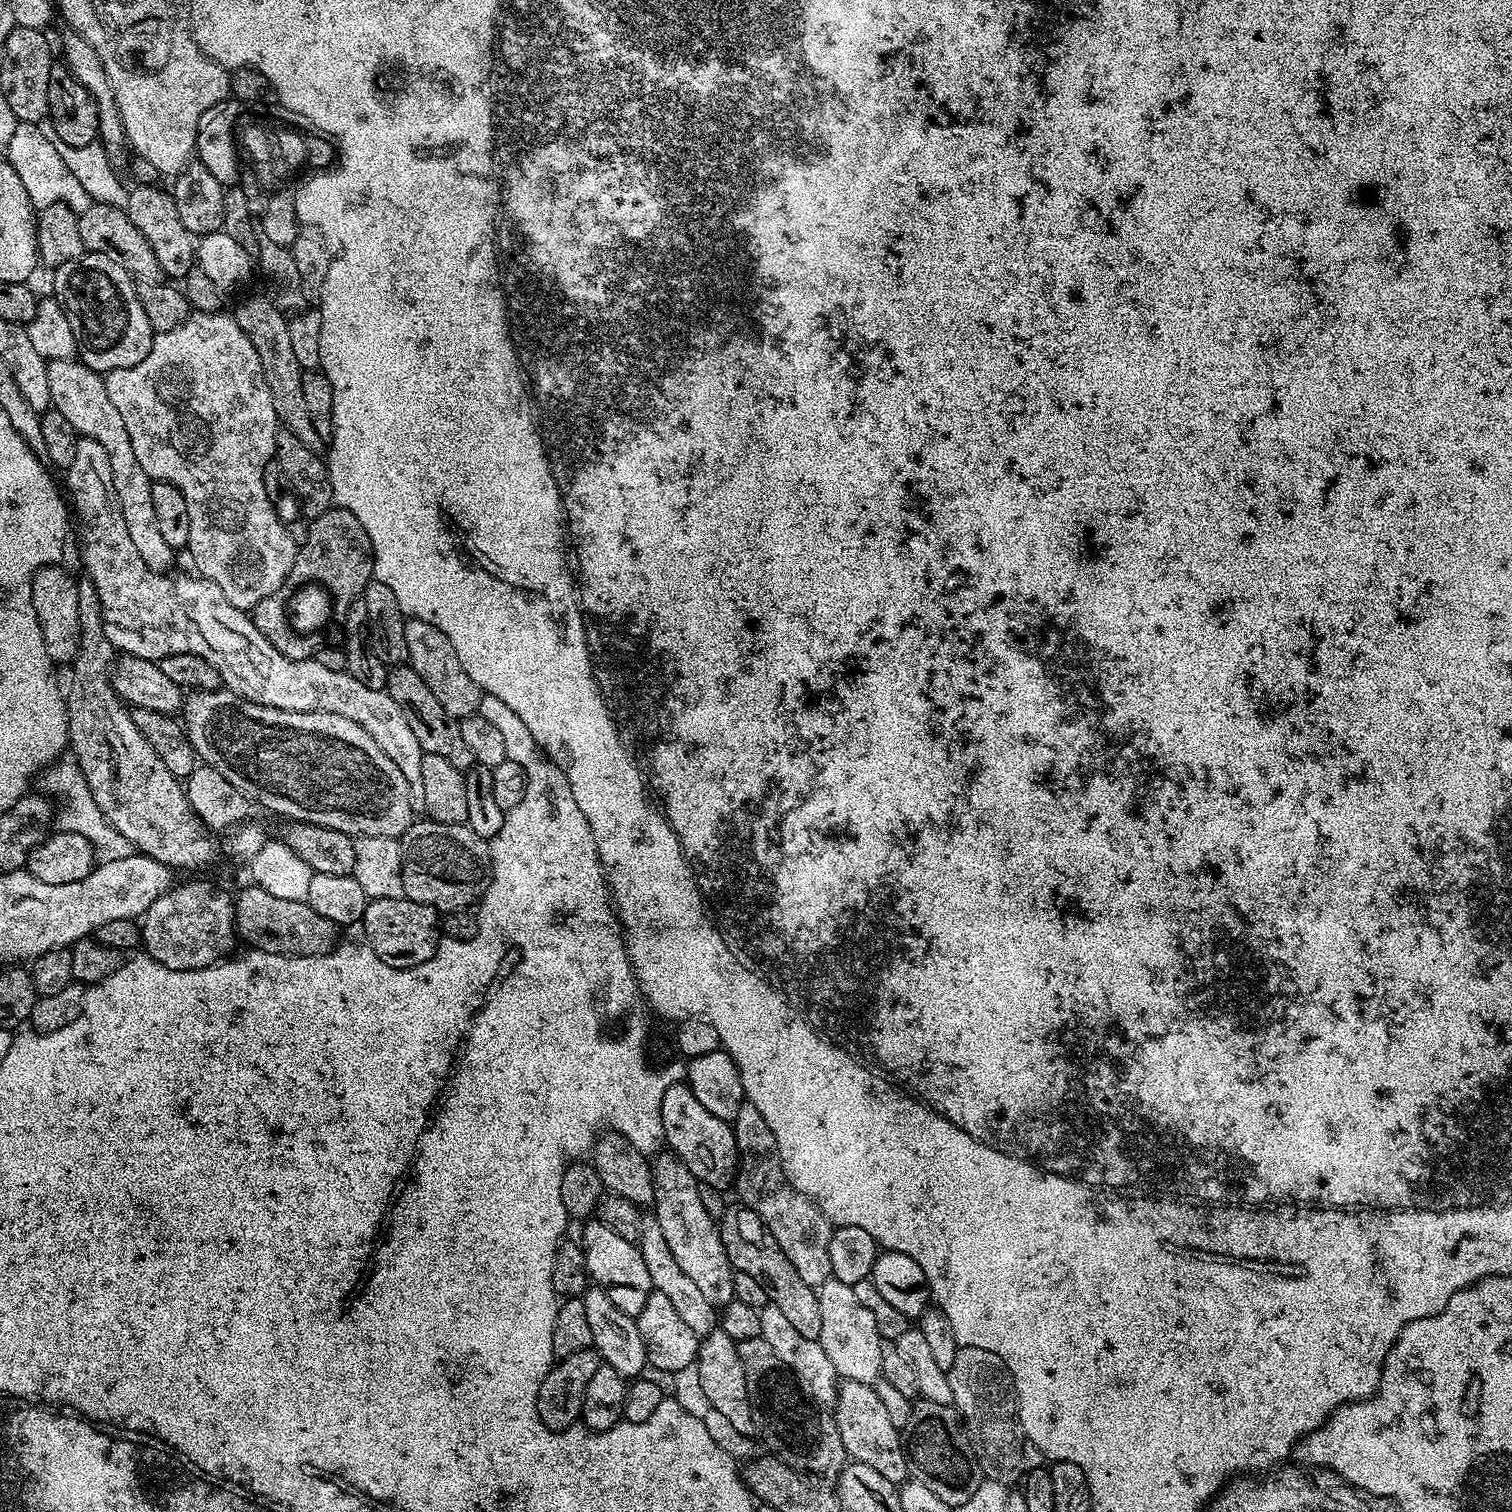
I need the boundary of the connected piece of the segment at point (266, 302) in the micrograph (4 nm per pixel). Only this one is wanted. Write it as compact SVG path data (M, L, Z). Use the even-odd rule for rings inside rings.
M267 295L252 296L244 300L234 309L238 326L250 338L254 350L258 350L258 358L262 362L262 370L266 374L266 386L270 386L270 398L274 398L274 410L277 421L305 444L312 452L323 453L326 441L314 430L314 422L310 422L310 414L306 410L306 401L302 399L302 374L305 369L300 367L294 349L290 346L289 317L281 312Z

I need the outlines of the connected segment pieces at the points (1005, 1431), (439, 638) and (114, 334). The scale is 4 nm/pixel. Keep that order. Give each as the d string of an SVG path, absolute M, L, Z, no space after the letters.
M960 1347L958 1354L954 1354L954 1366L950 1366L947 1374L950 1391L954 1394L951 1405L964 1421L964 1431L968 1433L968 1441L974 1458L980 1464L981 1473L989 1480L1001 1482L1009 1482L1016 1475L1019 1477L1023 1469L1023 1444L1026 1437L1020 1425L1020 1410L1016 1407L1016 1389L1012 1387L1012 1375L1002 1358L990 1354L990 1350Z
M405 619L404 629L406 630L406 650L408 651L407 663L418 674L422 674L422 682L430 686L434 698L438 698L442 710L453 718L477 715L480 711L480 688L462 670L458 662L458 654L454 654L454 646L450 646L450 638L438 630L438 626L430 626L430 622L421 620Z
M85 254L74 262L66 262L54 269L52 284L56 287L54 298L70 318L74 330L78 359L95 372L107 374L114 370L133 368L150 354L152 337L150 318L142 310L136 293L136 284L116 260L109 256Z

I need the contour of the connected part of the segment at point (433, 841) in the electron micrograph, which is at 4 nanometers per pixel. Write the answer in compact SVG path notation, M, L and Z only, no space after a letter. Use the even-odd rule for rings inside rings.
M427 818L417 819L404 835L399 837L402 850L402 886L407 899L435 908L441 914L456 914L477 903L492 881L492 849L489 841L483 840L467 824L446 826Z

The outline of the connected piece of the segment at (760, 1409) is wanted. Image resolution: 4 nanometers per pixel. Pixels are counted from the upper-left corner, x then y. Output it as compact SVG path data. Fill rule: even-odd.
M758 1335L736 1341L736 1349L742 1370L746 1370L746 1390L759 1439L764 1439L781 1462L790 1466L790 1470L794 1470L809 1484L835 1485L849 1459L848 1451L842 1446L842 1434L838 1434L835 1419L823 1420L820 1417L823 1415L804 1399L792 1373L785 1368L782 1358L774 1354L770 1342Z

